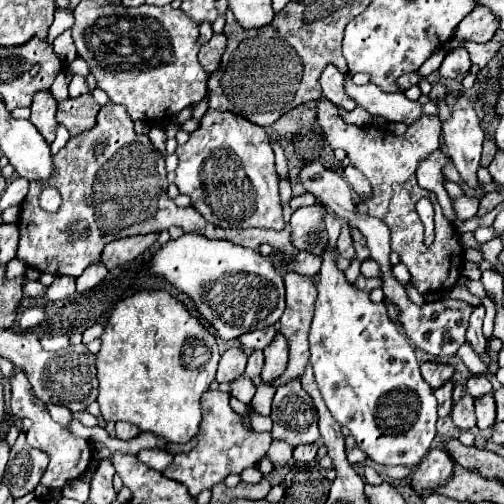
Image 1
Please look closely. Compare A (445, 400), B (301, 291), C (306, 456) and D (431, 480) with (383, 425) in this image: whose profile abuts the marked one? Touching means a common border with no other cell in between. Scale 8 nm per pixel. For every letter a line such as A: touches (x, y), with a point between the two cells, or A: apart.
A: touches (436, 403)
B: touches (311, 320)
C: apart
D: touches (424, 456)

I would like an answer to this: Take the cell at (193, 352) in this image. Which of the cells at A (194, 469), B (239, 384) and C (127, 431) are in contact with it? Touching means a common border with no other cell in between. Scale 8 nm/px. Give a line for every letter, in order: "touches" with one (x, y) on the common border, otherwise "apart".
A: touches (201, 413)
B: apart
C: touches (131, 424)

